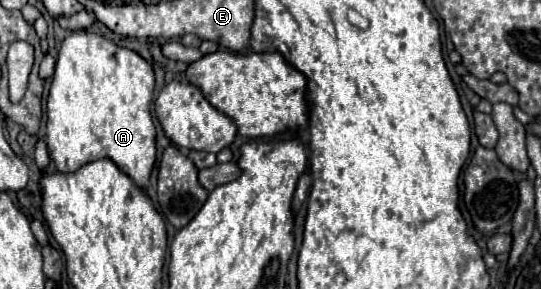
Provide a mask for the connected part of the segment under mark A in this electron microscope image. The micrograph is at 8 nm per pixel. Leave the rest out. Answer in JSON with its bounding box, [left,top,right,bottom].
[47,30,155,186]

